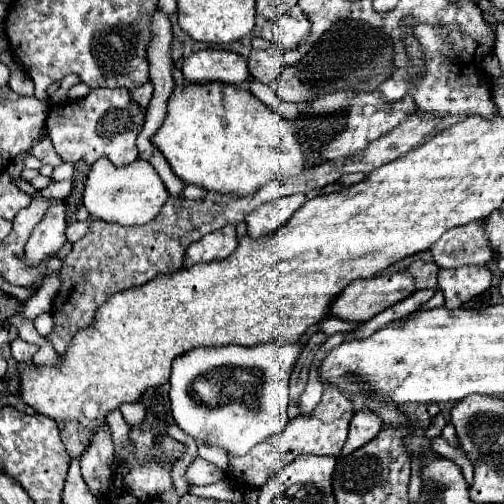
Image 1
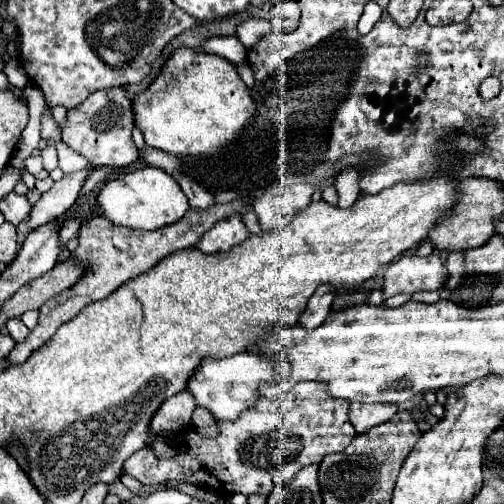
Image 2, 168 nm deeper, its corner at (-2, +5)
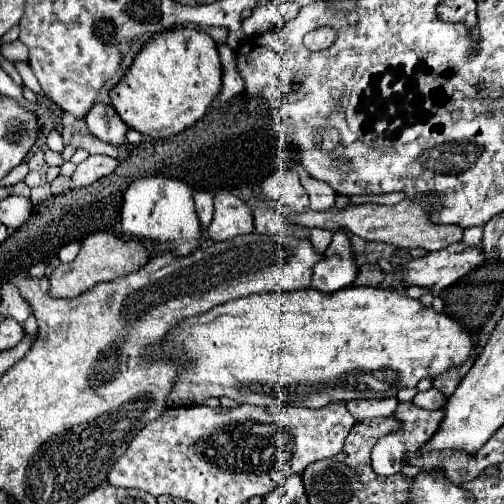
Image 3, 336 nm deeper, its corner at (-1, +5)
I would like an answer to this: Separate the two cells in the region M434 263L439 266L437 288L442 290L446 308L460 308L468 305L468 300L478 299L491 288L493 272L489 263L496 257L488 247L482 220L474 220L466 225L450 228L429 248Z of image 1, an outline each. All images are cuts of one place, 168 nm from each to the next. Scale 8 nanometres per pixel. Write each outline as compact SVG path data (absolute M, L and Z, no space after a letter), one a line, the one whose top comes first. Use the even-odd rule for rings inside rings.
M482 220L450 228L429 248L434 263L441 268L483 266L495 261L488 247Z
M489 264L441 268L437 277L437 288L442 290L446 308L460 308L468 300L478 299L491 288L493 272Z

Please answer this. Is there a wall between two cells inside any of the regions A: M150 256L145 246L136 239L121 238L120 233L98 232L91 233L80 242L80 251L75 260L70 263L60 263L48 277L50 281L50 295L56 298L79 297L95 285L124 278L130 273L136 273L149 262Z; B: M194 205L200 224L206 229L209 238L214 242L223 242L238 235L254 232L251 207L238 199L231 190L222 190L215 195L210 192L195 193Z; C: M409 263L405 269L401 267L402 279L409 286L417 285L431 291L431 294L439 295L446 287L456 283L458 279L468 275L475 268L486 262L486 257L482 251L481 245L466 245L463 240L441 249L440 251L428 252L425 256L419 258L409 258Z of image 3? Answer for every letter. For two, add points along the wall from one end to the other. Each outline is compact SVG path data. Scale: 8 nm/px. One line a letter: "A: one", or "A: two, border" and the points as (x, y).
A: one
B: two, border (215, 195), (213, 197), (213, 211), (210, 222), (204, 227)
C: one

